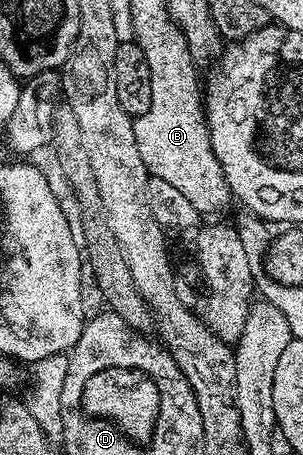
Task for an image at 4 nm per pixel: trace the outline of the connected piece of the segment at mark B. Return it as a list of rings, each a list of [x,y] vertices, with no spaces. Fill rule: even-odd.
[[[172,18],[132,19],[132,29],[133,41],[145,53],[152,82],[149,108],[133,121],[137,149],[148,174],[176,186],[202,216],[221,213],[233,196],[209,141],[201,81],[184,33]]]

